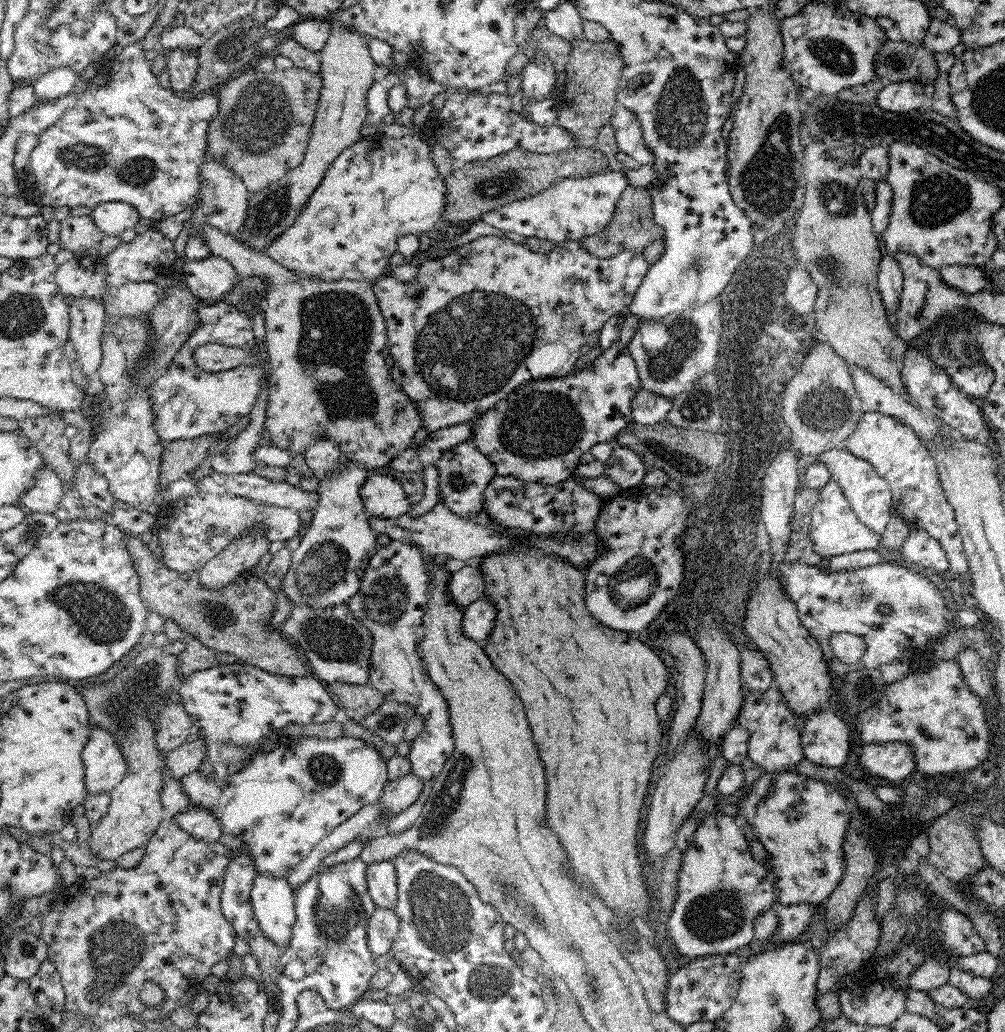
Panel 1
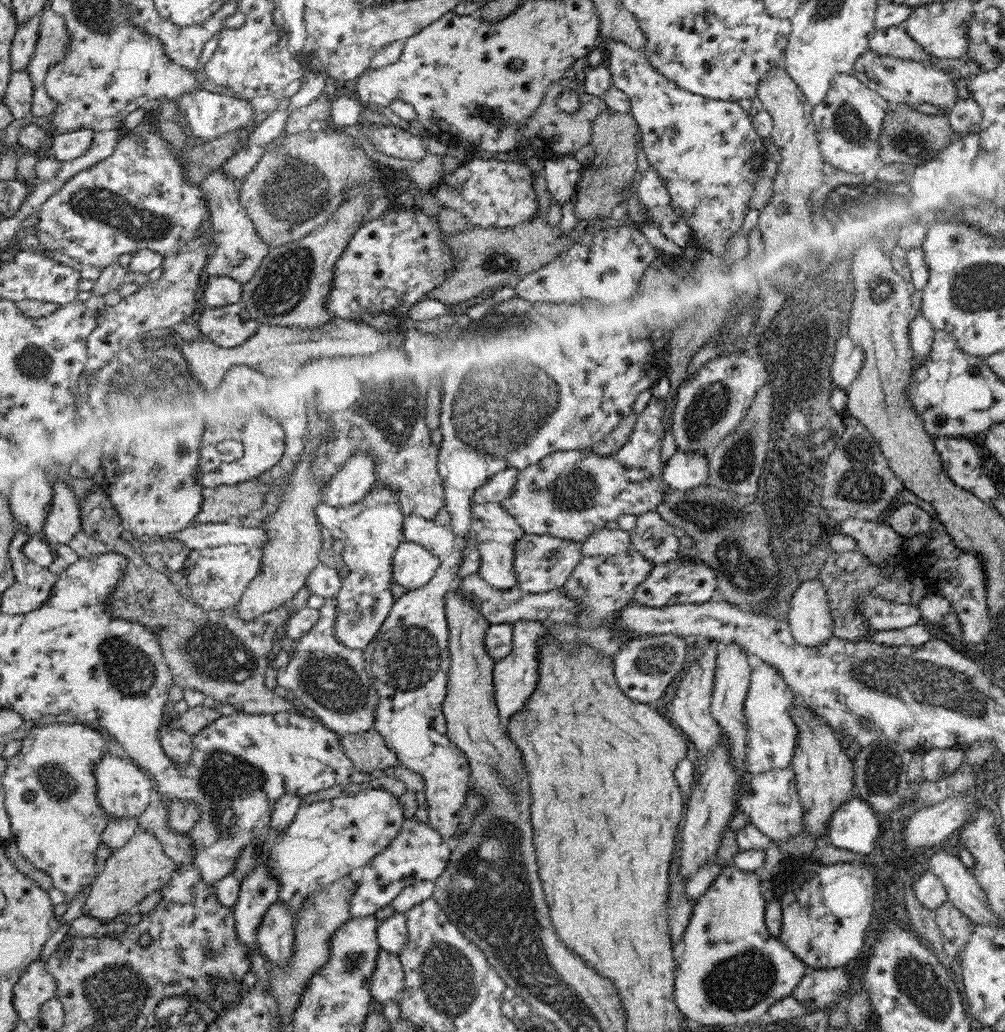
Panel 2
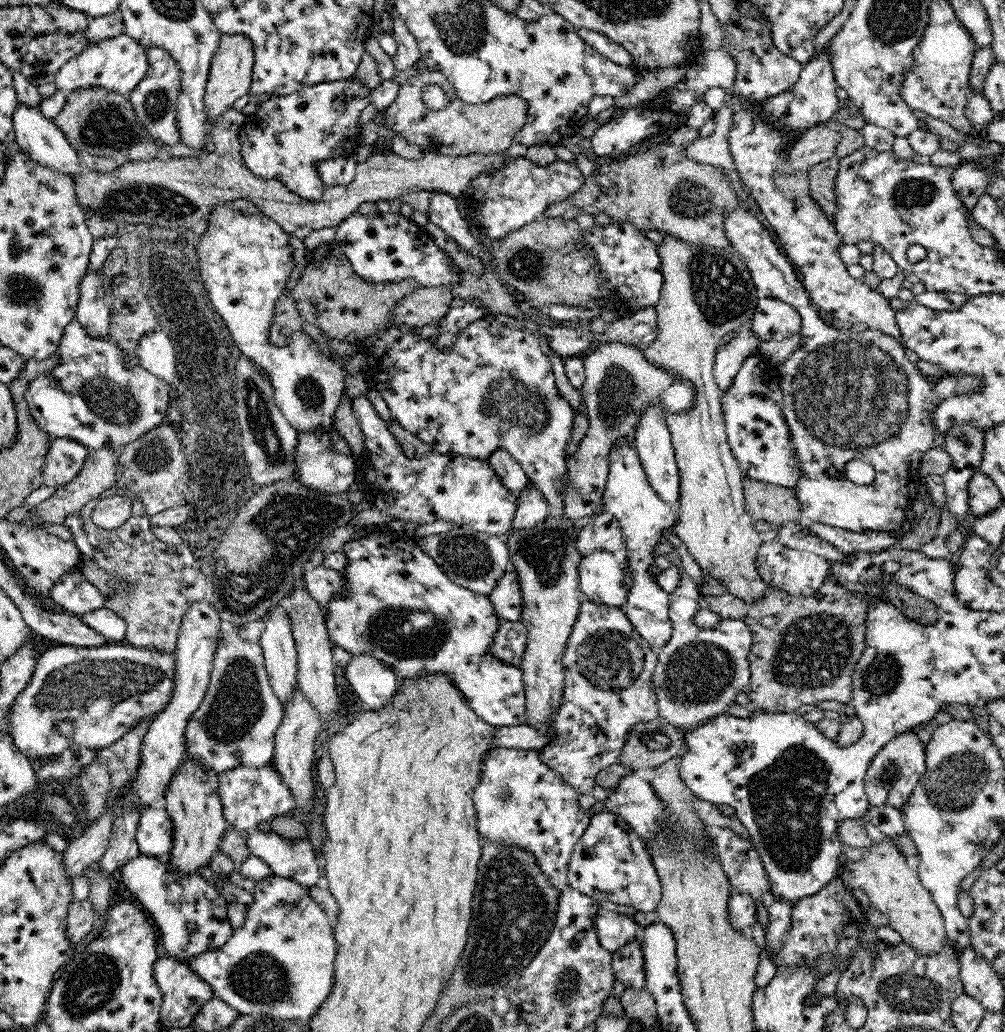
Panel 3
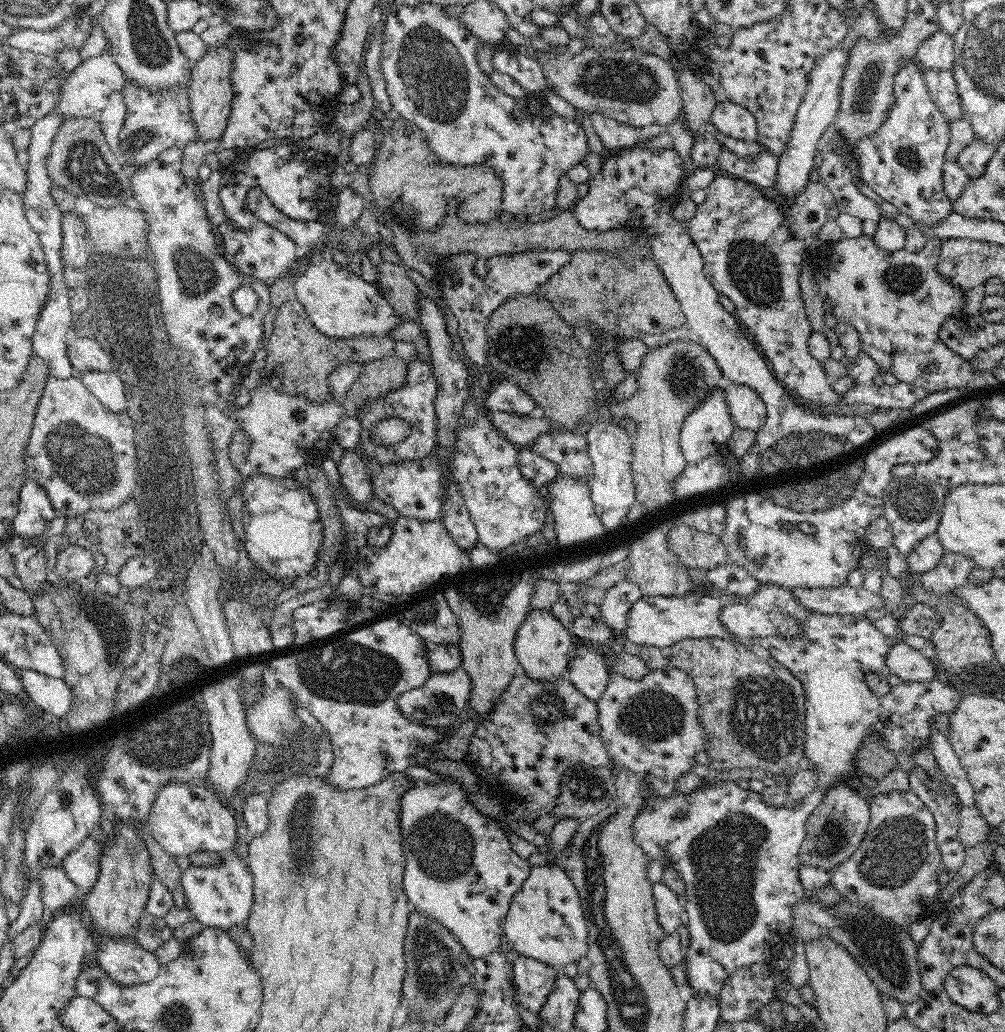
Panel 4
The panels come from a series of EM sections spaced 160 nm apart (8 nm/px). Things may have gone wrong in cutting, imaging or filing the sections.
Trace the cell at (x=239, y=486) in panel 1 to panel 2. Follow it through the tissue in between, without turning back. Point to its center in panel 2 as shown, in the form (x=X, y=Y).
(x=199, y=536)

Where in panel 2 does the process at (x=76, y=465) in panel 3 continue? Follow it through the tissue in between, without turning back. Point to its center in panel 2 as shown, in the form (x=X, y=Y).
(x=961, y=461)

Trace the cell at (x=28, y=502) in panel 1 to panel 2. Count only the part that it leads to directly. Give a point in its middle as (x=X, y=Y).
(x=63, y=522)

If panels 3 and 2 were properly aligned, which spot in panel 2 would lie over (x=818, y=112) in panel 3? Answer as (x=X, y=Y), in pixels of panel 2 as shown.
(x=178, y=115)

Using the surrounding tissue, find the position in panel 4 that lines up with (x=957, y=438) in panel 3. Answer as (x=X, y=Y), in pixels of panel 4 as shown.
(x=903, y=503)

